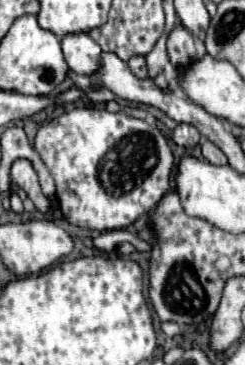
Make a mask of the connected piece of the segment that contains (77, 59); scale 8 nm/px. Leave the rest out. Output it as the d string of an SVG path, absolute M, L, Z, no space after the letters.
M71 33L61 39L65 61L79 75L97 75L101 67L101 47L87 33Z

